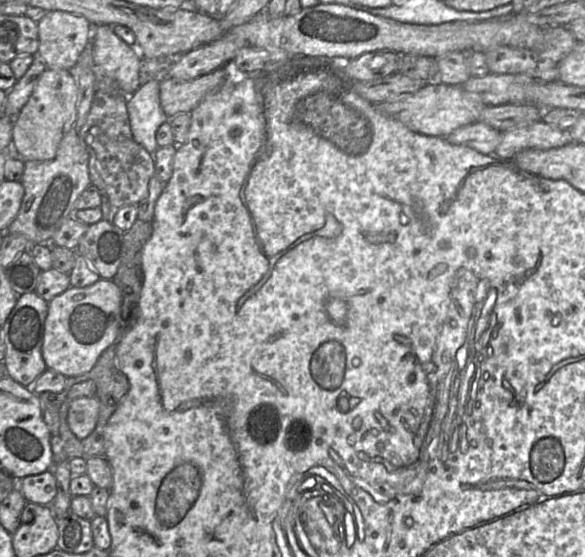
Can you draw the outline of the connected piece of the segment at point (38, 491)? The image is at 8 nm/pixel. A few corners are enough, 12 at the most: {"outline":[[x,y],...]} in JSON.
{"outline":[[52,469],[16,481],[27,502],[50,505]]}

